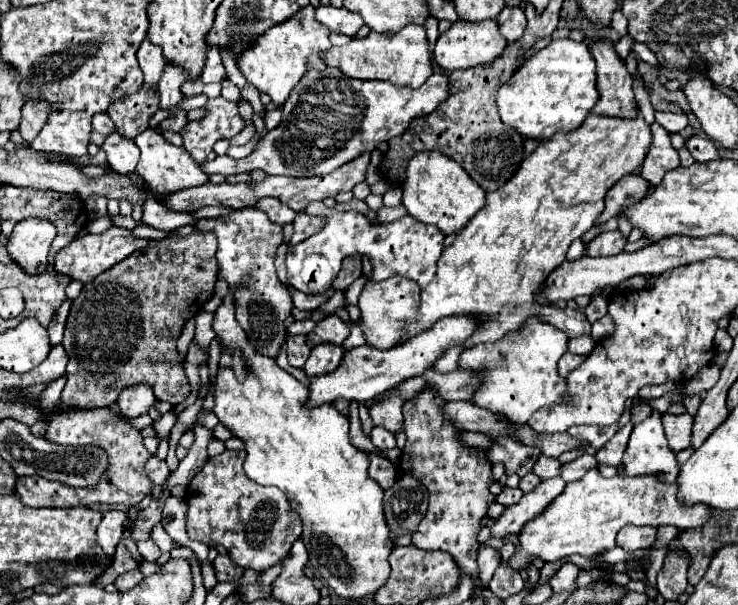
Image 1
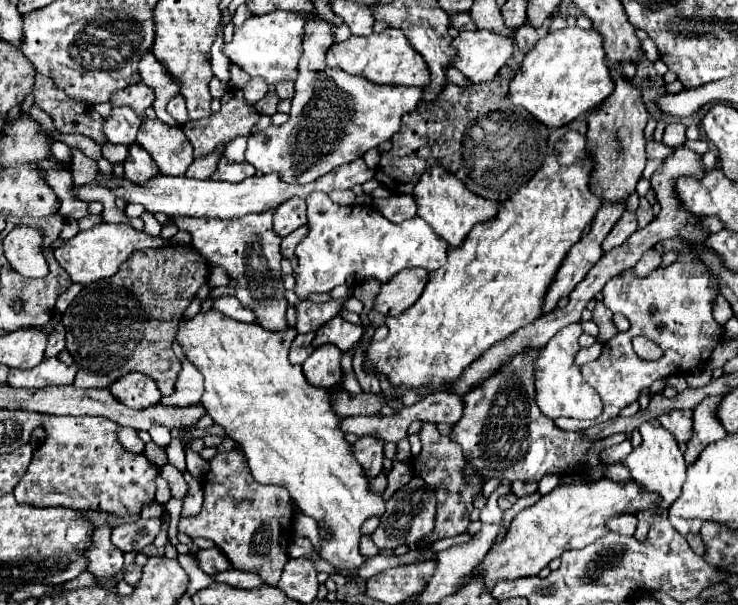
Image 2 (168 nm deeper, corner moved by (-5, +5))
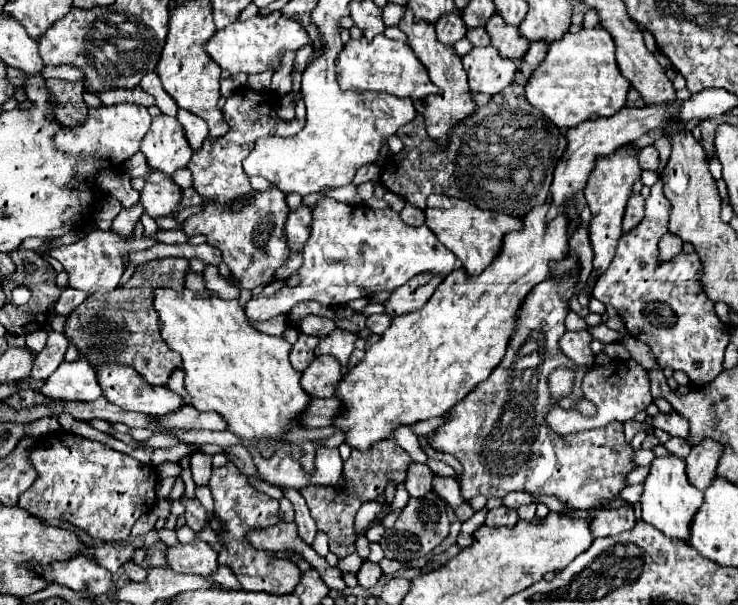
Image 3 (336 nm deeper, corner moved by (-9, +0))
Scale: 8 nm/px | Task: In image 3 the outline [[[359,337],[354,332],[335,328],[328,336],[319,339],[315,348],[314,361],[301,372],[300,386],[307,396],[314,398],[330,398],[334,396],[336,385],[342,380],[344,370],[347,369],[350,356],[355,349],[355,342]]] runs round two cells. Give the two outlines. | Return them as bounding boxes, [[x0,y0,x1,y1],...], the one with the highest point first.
[[315,328,358,370],[300,355,344,399]]

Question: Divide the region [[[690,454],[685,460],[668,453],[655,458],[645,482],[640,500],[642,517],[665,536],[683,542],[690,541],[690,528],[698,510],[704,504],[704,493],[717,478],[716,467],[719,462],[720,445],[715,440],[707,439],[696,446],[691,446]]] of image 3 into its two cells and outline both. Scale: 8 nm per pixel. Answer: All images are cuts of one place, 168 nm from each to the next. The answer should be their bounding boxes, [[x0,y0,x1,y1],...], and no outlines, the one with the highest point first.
[[685,439,721,492],[640,453,705,543]]

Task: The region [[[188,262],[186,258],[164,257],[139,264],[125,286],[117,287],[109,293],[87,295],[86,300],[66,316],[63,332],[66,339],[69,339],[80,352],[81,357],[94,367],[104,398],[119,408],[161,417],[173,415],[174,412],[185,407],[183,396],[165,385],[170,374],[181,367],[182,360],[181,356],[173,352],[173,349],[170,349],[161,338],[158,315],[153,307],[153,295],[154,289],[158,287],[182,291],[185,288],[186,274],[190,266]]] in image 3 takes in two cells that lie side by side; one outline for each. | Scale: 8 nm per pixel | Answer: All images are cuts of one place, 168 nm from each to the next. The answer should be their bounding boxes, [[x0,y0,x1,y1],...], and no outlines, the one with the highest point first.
[[63,257,190,386],[94,362,185,417]]

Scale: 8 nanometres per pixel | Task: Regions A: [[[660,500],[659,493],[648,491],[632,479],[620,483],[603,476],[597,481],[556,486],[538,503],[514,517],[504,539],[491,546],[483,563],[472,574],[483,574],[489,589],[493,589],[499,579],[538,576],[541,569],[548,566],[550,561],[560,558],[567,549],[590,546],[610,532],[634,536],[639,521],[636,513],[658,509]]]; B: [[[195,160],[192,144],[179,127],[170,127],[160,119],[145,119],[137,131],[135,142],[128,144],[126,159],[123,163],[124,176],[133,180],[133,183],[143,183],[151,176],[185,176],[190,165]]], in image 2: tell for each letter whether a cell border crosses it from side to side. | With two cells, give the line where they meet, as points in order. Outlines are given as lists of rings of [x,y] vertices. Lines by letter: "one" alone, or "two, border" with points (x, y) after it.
A: two, border (635, 515), (622, 514), (612, 518), (607, 524), (610, 531)
B: two, border (135, 142), (154, 161), (159, 173)

